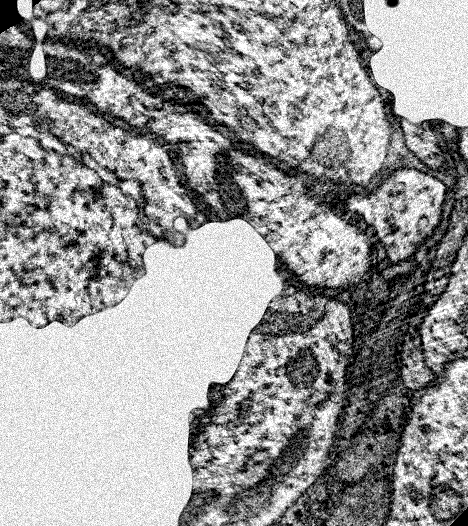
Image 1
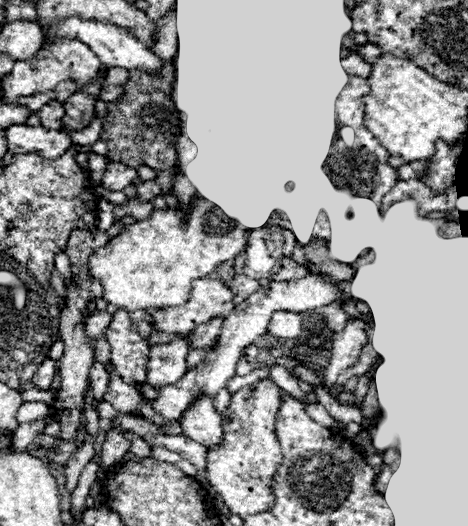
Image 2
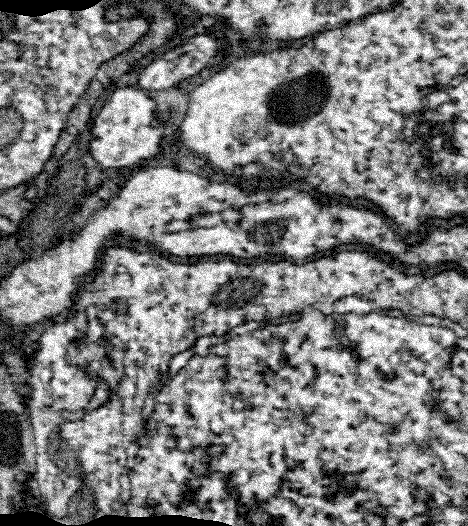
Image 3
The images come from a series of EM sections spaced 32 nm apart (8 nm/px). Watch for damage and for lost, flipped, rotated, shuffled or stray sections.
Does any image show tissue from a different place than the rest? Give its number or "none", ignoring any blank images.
2

